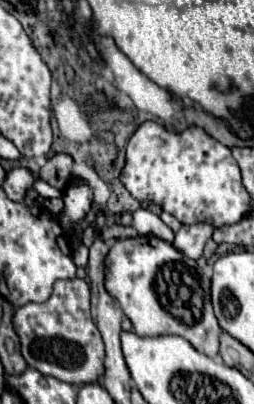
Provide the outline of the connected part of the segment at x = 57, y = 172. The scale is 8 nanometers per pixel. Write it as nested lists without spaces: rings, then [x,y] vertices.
[[[56,154],[54,158],[46,160],[46,164],[40,168],[40,178],[58,190],[64,190],[66,184],[74,178],[72,158],[68,154]]]

